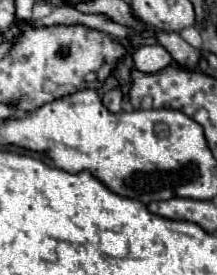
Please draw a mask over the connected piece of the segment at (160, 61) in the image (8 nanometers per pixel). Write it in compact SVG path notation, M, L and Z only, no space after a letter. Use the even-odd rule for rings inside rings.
M145 45L145 47L139 47L131 57L133 57L137 69L143 71L143 73L163 71L173 61L173 57L169 55L169 51L165 47L161 47L161 45Z

